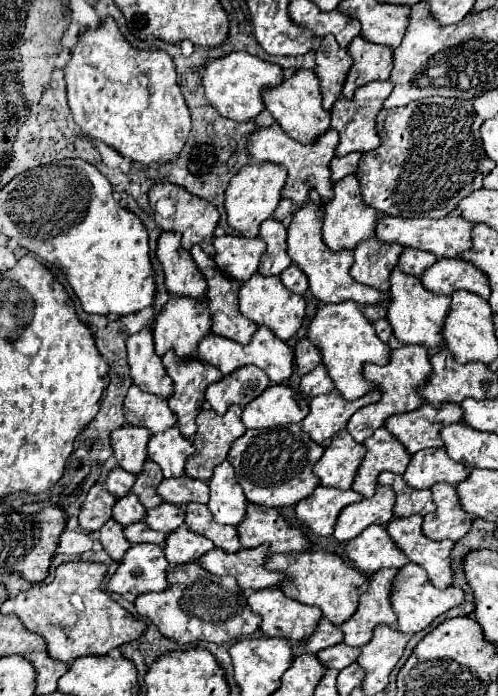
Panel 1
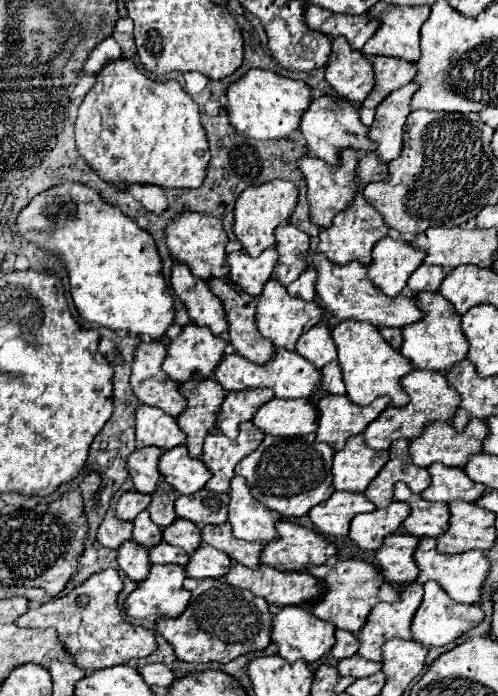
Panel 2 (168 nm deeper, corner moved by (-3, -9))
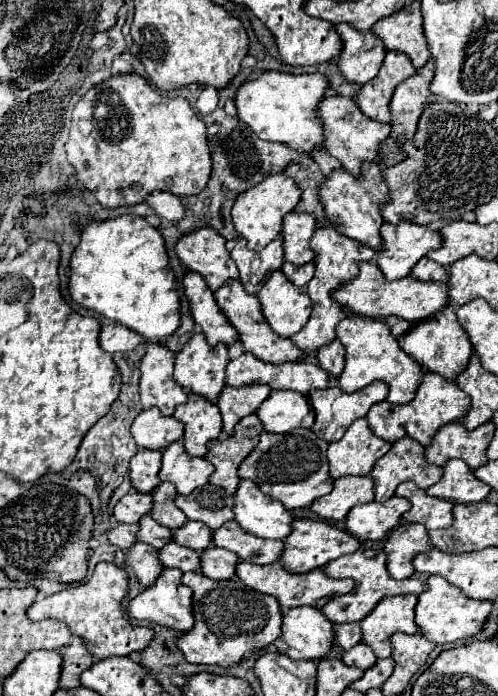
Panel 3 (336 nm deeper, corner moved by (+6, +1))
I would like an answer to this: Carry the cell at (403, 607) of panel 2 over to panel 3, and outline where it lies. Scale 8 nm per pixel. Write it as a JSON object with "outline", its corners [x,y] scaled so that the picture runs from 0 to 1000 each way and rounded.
{"outline":[[[833,853],[777,856],[753,871],[753,876],[733,891],[725,891],[729,922],[753,934],[757,945],[785,943],[785,925],[781,925],[785,911],[841,908],[841,899],[833,897],[833,868],[837,868]]]}

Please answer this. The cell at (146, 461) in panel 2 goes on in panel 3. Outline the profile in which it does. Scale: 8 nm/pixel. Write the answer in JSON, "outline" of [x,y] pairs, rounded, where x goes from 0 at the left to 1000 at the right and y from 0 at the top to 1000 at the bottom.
{"outline":[[[279,647],[263,658],[263,675],[259,687],[267,693],[267,701],[287,710],[303,710],[311,698],[319,698],[319,670],[323,670],[319,647]]]}

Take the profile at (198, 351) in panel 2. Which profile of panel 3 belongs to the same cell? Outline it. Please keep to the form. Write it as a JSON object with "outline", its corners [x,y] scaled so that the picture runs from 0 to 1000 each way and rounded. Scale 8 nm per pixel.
{"outline":[[[392,480],[355,509],[351,546],[420,578],[436,578],[452,552],[456,520],[452,494],[420,497],[408,480]]]}

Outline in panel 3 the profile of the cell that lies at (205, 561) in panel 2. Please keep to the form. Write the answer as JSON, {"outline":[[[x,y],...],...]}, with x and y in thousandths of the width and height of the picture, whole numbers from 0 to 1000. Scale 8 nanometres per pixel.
{"outline":[[[428,784],[428,787],[412,790],[404,799],[404,822],[428,833],[460,833],[472,828],[476,807],[480,807],[476,796],[452,790],[452,787]]]}

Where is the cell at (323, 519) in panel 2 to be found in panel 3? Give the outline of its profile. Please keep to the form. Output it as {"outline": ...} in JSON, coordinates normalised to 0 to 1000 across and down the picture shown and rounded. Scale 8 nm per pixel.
{"outline":[[[685,684],[669,704],[624,724],[624,733],[653,747],[689,747],[713,724],[749,721],[745,684]]]}

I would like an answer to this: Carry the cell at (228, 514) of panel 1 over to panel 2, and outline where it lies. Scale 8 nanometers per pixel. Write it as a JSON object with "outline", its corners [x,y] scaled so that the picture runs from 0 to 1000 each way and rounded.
{"outline":[[[486,684],[466,687],[458,713],[458,750],[474,773],[498,779],[518,776],[526,782],[554,773],[550,753],[562,747],[562,739],[538,733],[518,718],[510,718]]]}

